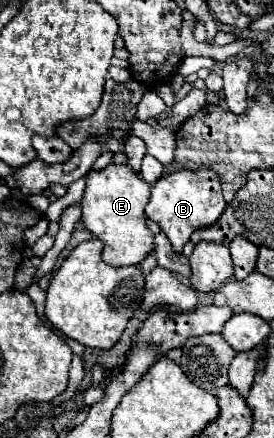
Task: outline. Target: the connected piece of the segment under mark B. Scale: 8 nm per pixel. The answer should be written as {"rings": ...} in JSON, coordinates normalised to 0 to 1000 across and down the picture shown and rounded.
{"rings":[[[734,381],[726,390],[661,386],[639,395],[588,400],[573,409],[573,418],[551,427],[551,454],[529,473],[529,486],[617,541],[631,573],[661,578],[661,568],[690,550],[697,532],[726,518],[777,514],[785,500],[799,500],[799,491],[814,486],[821,468],[828,463],[807,445],[807,418],[799,418],[792,390],[777,390],[770,381]]]}

